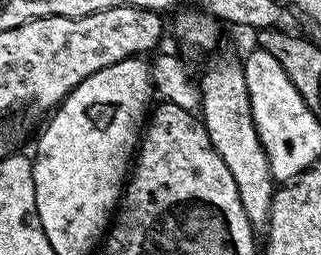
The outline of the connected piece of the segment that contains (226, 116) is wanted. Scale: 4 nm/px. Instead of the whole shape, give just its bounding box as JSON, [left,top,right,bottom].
[198,54,274,228]

